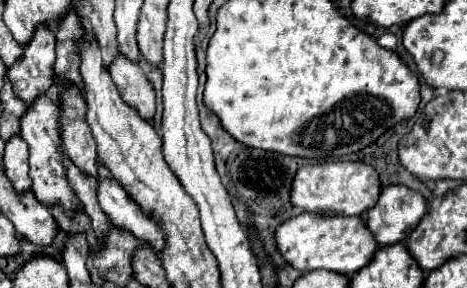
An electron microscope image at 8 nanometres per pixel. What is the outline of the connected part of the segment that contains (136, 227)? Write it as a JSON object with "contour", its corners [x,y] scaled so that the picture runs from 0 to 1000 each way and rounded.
{"contour":[[[210,569],[210,701],[240,778],[266,778],[266,792],[274,792],[300,840],[321,847],[334,875],[347,868],[351,826],[334,771],[283,701],[223,569]]]}

